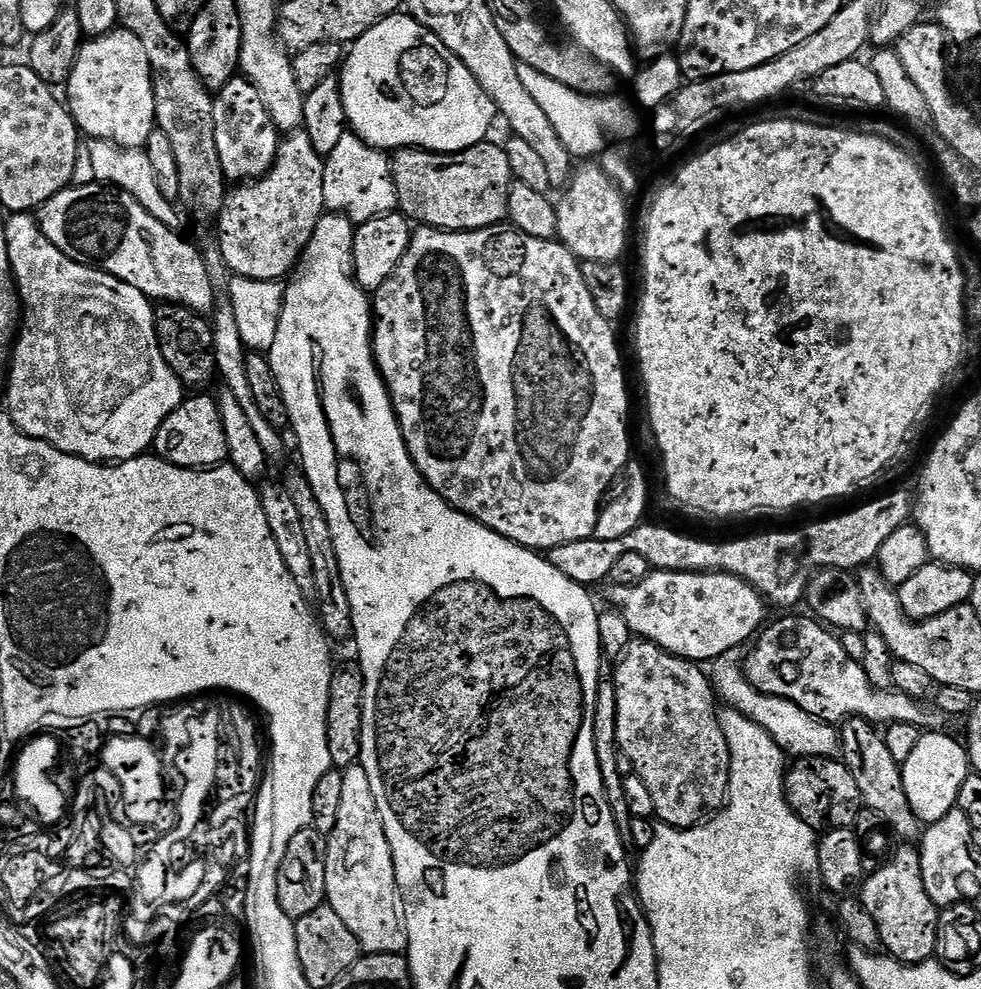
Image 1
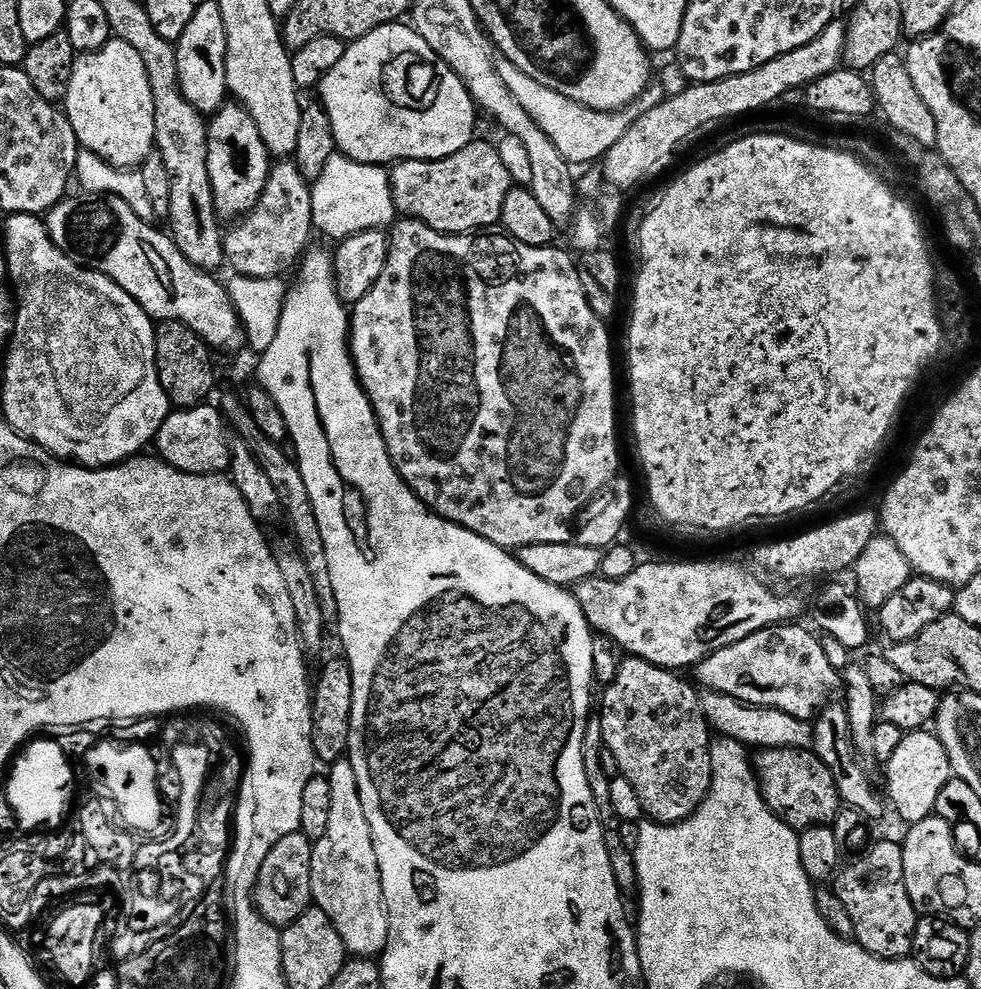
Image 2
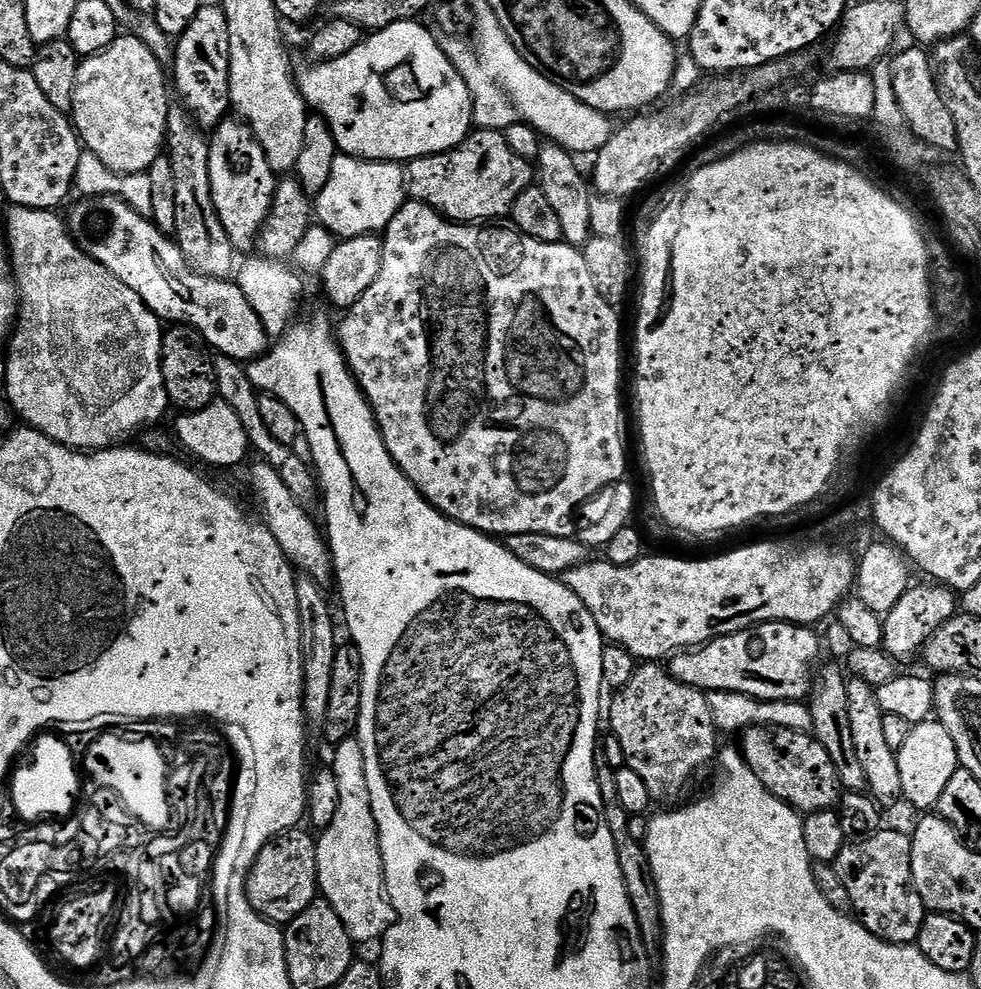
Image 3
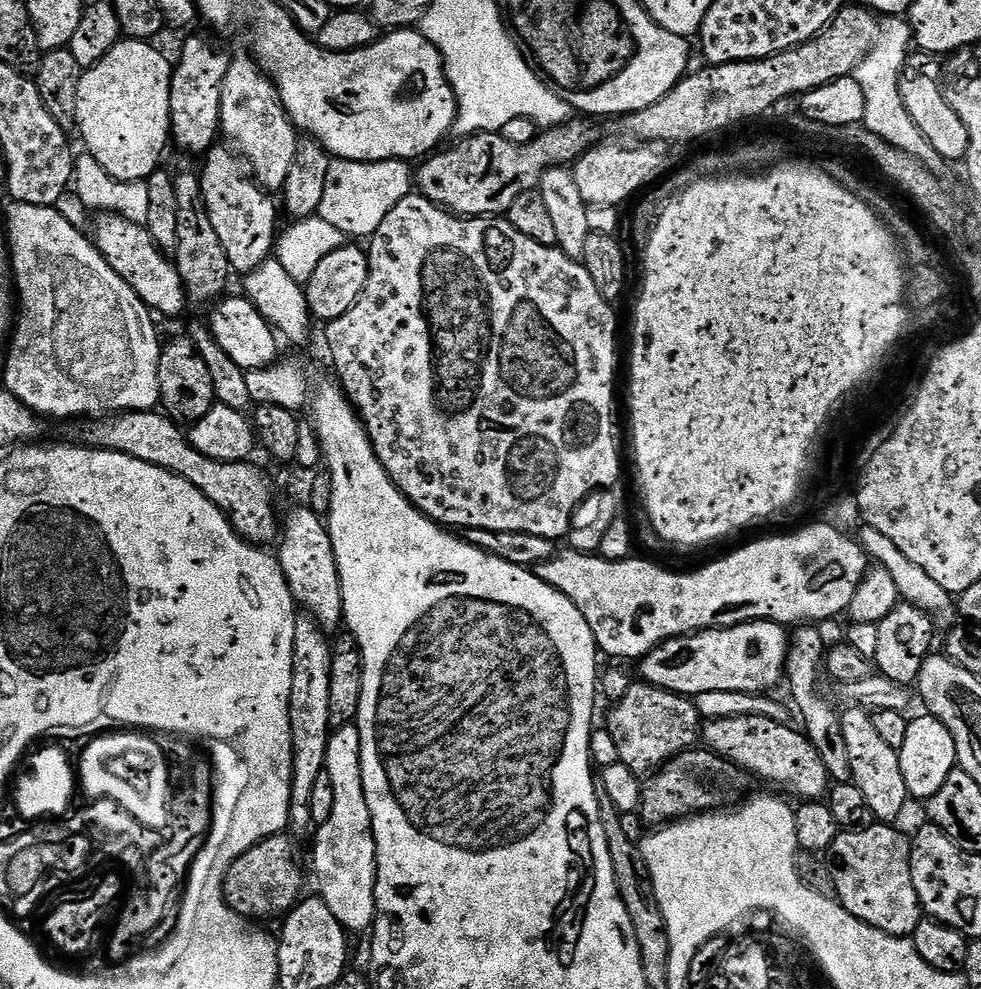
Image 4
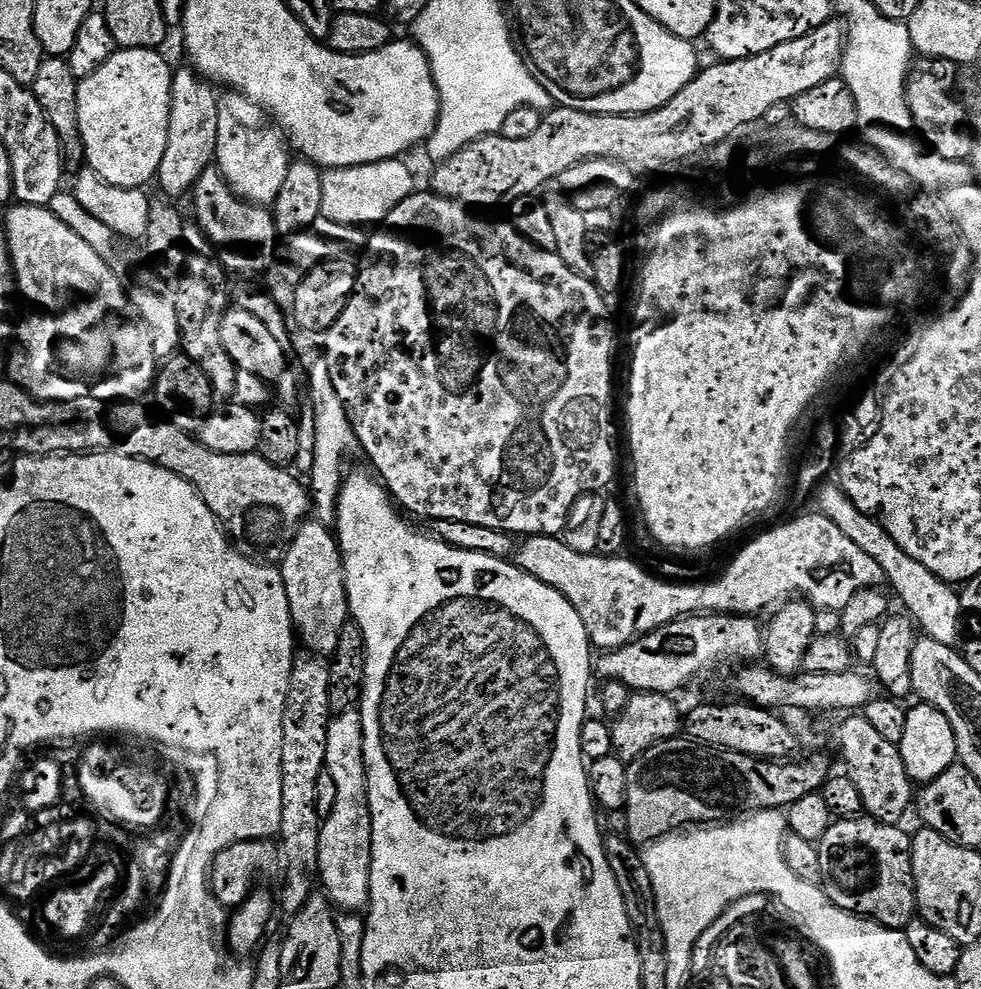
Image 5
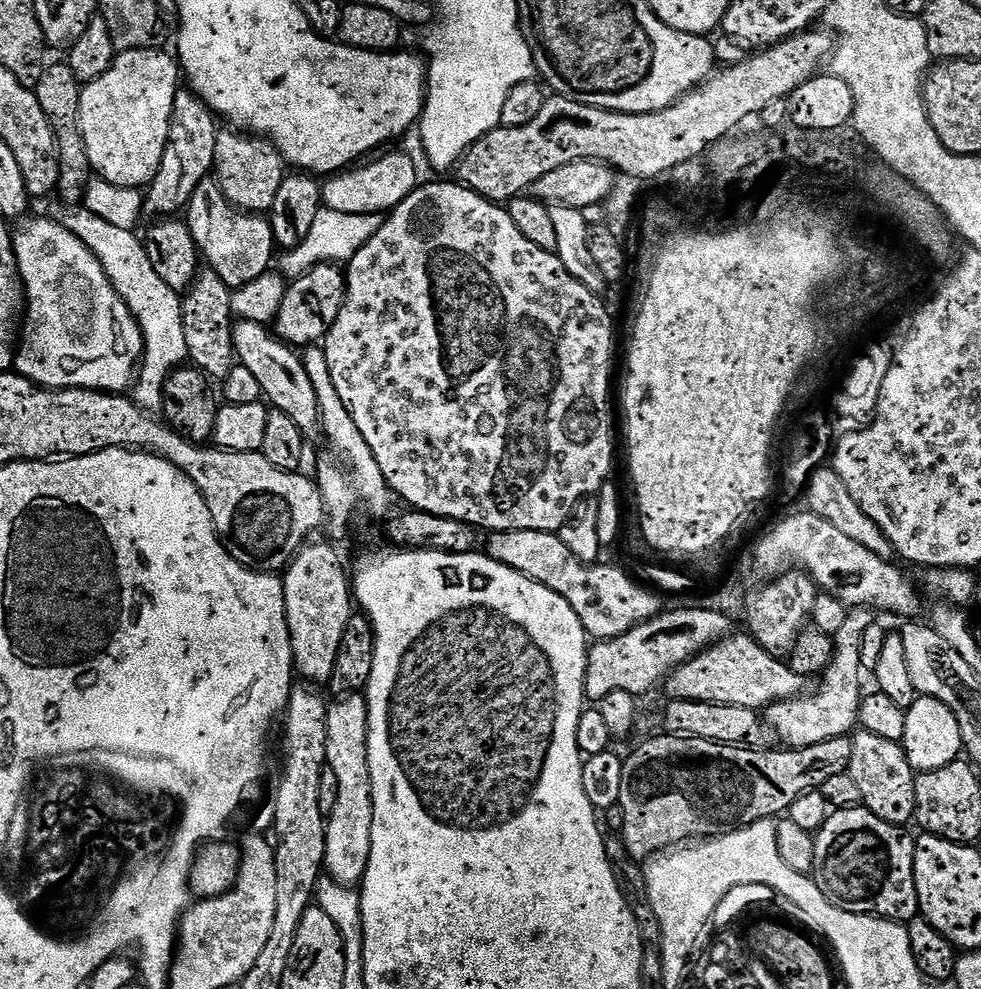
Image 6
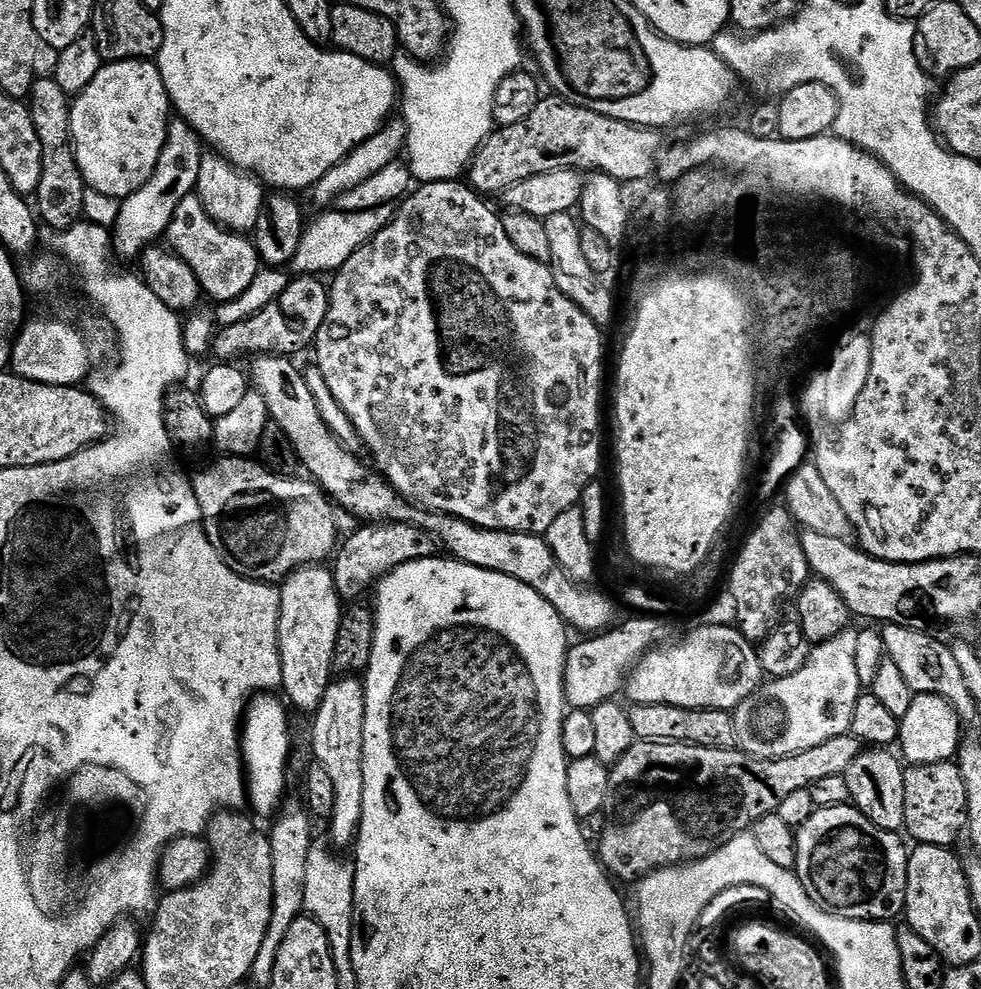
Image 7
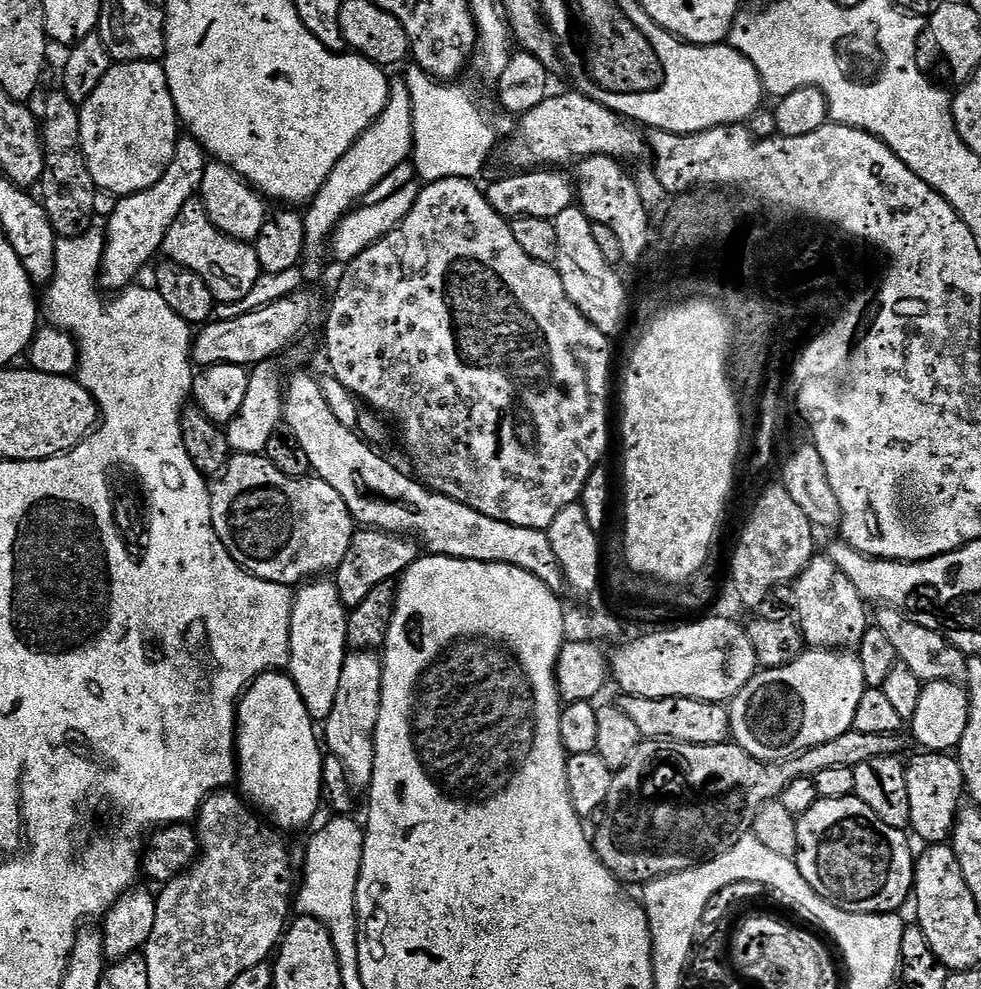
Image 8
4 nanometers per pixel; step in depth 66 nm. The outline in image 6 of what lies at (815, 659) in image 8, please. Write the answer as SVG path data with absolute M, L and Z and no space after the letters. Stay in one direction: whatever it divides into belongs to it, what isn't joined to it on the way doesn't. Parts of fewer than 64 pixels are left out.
M852 608L842 630L834 634L835 652L831 664L822 673L824 685L817 692L812 690L792 700L777 700L763 709L763 723L770 732L772 727L772 732L781 740L781 745L789 748L814 746L835 736L848 736L857 727L862 699L860 647L866 630L870 630L870 626L877 623L877 620L877 613L873 609Z

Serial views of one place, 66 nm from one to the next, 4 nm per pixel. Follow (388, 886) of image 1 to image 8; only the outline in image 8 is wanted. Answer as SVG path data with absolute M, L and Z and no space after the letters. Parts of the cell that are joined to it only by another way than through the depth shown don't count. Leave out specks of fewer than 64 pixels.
M353 651L344 660L342 682L338 682L338 698L330 718L323 721L322 740L327 751L341 760L353 789L367 789L374 774L374 738L378 726L380 691L382 690L381 657L375 651Z

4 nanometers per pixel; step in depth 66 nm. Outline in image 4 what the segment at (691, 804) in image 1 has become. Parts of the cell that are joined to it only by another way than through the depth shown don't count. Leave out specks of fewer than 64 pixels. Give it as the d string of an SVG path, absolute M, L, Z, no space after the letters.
M633 682L626 690L626 698L611 705L606 727L614 746L618 746L618 758L630 771L648 774L660 767L665 760L697 747L702 736L702 717L695 703L677 692L662 690L653 684Z

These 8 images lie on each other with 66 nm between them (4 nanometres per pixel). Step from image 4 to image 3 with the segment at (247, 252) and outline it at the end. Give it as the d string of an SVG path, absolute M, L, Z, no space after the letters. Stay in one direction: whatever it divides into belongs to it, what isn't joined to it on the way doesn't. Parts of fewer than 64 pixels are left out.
M226 118L217 128L211 129L208 142L208 169L210 194L214 210L233 248L253 247L260 228L268 217L268 210L276 197L277 175L266 162L260 143L248 125L236 118Z

